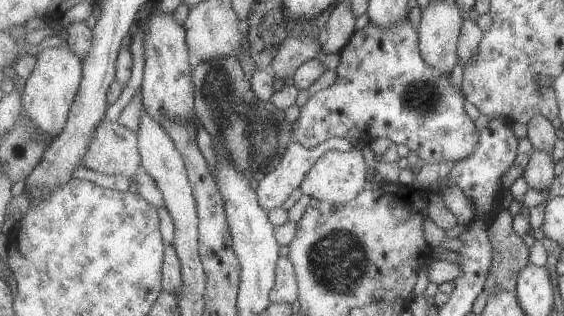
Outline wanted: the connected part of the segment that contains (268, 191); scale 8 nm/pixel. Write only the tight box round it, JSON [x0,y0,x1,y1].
[255,136,356,212]

